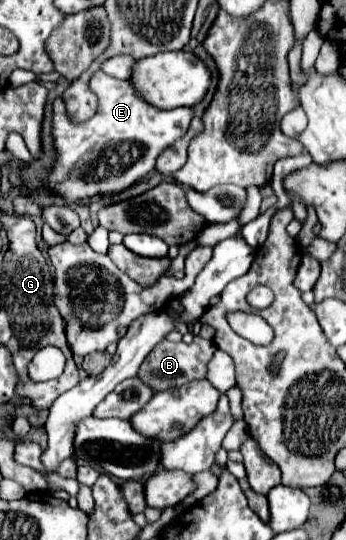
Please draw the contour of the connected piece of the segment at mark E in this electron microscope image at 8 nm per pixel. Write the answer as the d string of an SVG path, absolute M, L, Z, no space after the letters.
M95 72L91 76L89 90L97 94L99 108L97 108L97 114L85 124L73 124L65 114L65 106L63 106L61 98L53 100L51 136L53 136L53 144L55 144L55 162L45 178L45 188L47 188L47 192L61 196L63 200L69 200L69 202L81 200L87 196L95 196L95 194L123 190L123 188L129 188L131 184L143 180L155 168L157 156L165 148L169 148L177 138L181 138L185 134L185 130L189 128L189 122L193 118L191 108L157 110L157 108L149 106L145 100L141 100L135 94L129 80L117 80L117 78L111 78L103 72Z

